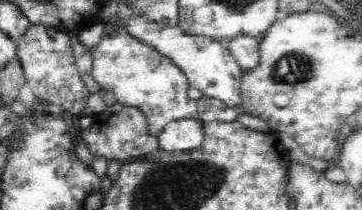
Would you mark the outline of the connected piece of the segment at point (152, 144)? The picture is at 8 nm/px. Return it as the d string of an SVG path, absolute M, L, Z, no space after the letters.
M116 103L99 114L93 114L93 124L82 132L82 138L87 141L88 147L94 156L103 155L107 160L118 159L120 163L144 157L155 150L159 144L158 137L150 135L148 124L144 116L136 108L130 108Z

